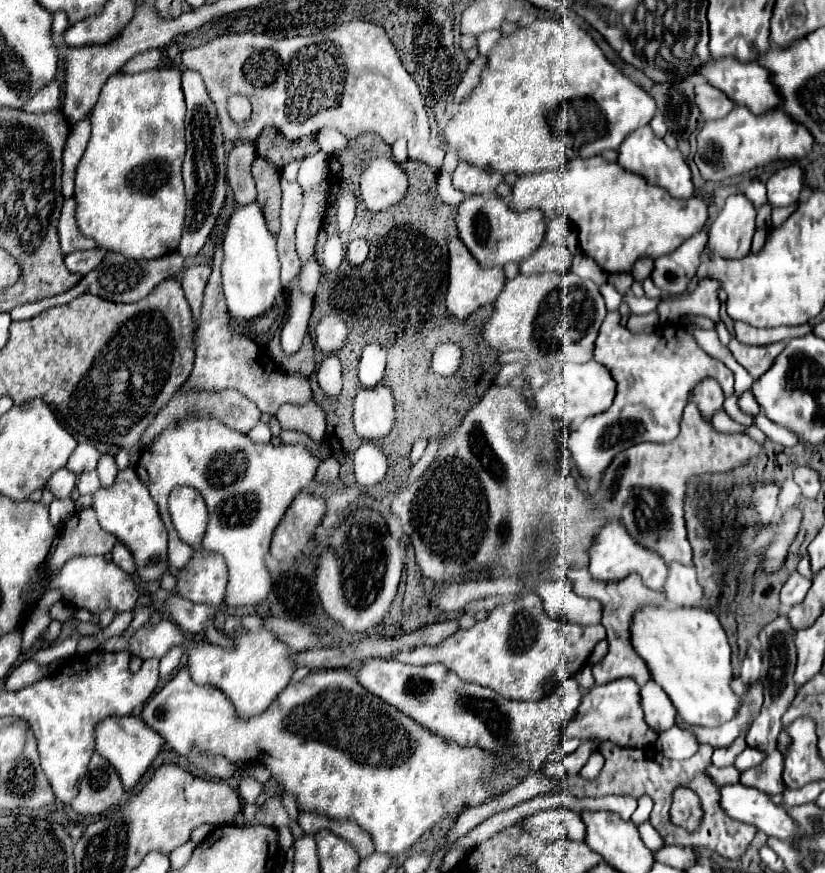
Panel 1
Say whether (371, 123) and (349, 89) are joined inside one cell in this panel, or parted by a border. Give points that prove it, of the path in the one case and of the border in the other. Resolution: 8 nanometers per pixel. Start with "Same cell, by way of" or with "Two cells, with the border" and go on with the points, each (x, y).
Same cell, by way of (359, 106)

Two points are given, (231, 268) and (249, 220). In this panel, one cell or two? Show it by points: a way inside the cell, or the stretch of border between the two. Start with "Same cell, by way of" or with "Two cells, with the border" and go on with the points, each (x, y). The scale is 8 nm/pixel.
Same cell, by way of (240, 259)

